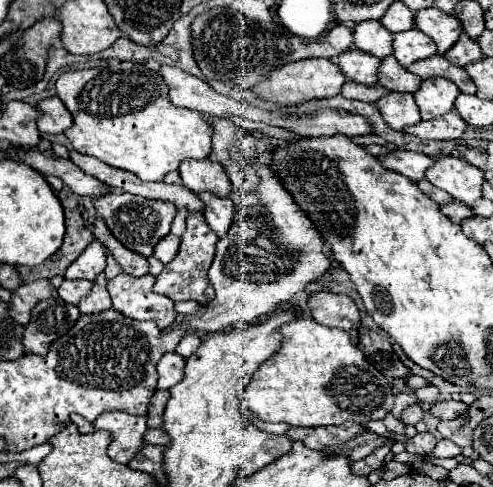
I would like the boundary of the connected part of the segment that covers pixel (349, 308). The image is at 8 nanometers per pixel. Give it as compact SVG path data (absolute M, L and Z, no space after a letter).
M316 291L310 293L308 307L314 321L328 327L340 327L350 335L354 343L358 341L360 315L358 315L358 307L350 297L336 295L330 291Z

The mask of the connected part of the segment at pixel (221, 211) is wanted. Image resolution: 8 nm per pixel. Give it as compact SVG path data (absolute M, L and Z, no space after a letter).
M200 193L198 195L204 203L204 217L206 223L216 231L218 237L224 237L232 225L234 219L234 203L230 197L214 197L214 193Z

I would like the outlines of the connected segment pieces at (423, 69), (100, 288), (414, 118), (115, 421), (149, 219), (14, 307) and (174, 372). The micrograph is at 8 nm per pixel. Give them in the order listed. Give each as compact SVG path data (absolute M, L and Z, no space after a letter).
M432 55L430 59L422 59L422 61L414 63L414 65L410 65L408 71L414 73L414 75L418 75L418 77L422 77L422 79L444 77L444 79L450 79L452 83L456 83L456 87L462 93L476 93L476 85L464 73L464 69L458 67L458 65L452 65L442 55Z
M100 273L100 275L94 279L92 293L88 293L88 295L78 303L80 313L100 313L100 311L106 311L106 309L112 307L112 301L110 301L106 283L108 283L108 281L106 281L104 273Z
M388 93L376 103L382 119L396 131L420 121L420 111L410 93Z
M112 411L112 413L102 413L96 421L94 421L94 427L96 431L108 431L112 435L112 441L108 445L108 457L114 459L116 463L128 463L136 451L142 449L144 445L144 439L142 435L146 433L146 417L140 417L140 415L128 415L128 413L122 413L122 411Z
M110 191L102 197L94 199L94 207L100 217L104 217L104 223L112 231L112 235L130 251L150 257L156 243L170 233L172 219L176 215L176 205L168 201L158 201L158 199L146 199L130 193L120 193L120 191Z
M48 279L32 281L32 283L26 283L18 289L14 289L12 299L10 299L10 307L8 307L10 319L20 323L20 325L26 325L30 321L30 309L38 301L48 299L48 297L58 297L56 289L50 285Z
M176 351L164 353L158 361L158 389L170 389L178 381L182 381L184 373L184 357L180 357Z

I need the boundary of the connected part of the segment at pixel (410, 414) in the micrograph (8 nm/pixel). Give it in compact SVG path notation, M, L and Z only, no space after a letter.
M414 403L414 405L410 405L410 407L406 407L406 409L402 411L400 421L402 421L404 425L416 425L418 421L422 421L422 417L424 417L422 407L420 407L418 403Z

